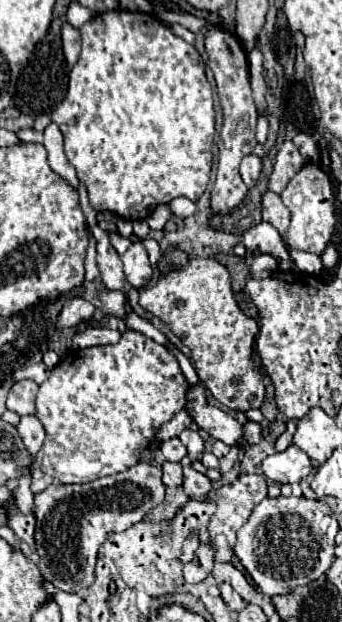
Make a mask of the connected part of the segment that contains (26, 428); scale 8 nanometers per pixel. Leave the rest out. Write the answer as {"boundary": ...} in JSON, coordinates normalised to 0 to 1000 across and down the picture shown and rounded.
{"boundary":[[[64,669],[58,682],[47,688],[53,688],[53,698],[58,698],[76,723],[88,727],[88,740],[99,743],[99,733],[111,730],[111,723],[123,720],[123,711],[129,711],[129,688],[123,688],[117,675],[105,669]]]}

